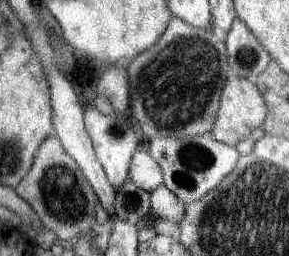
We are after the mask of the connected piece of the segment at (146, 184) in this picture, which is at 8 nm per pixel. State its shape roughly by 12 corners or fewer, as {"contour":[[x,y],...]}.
{"contour":[[149,150],[133,158],[131,180],[153,193],[165,184],[161,163]]}

